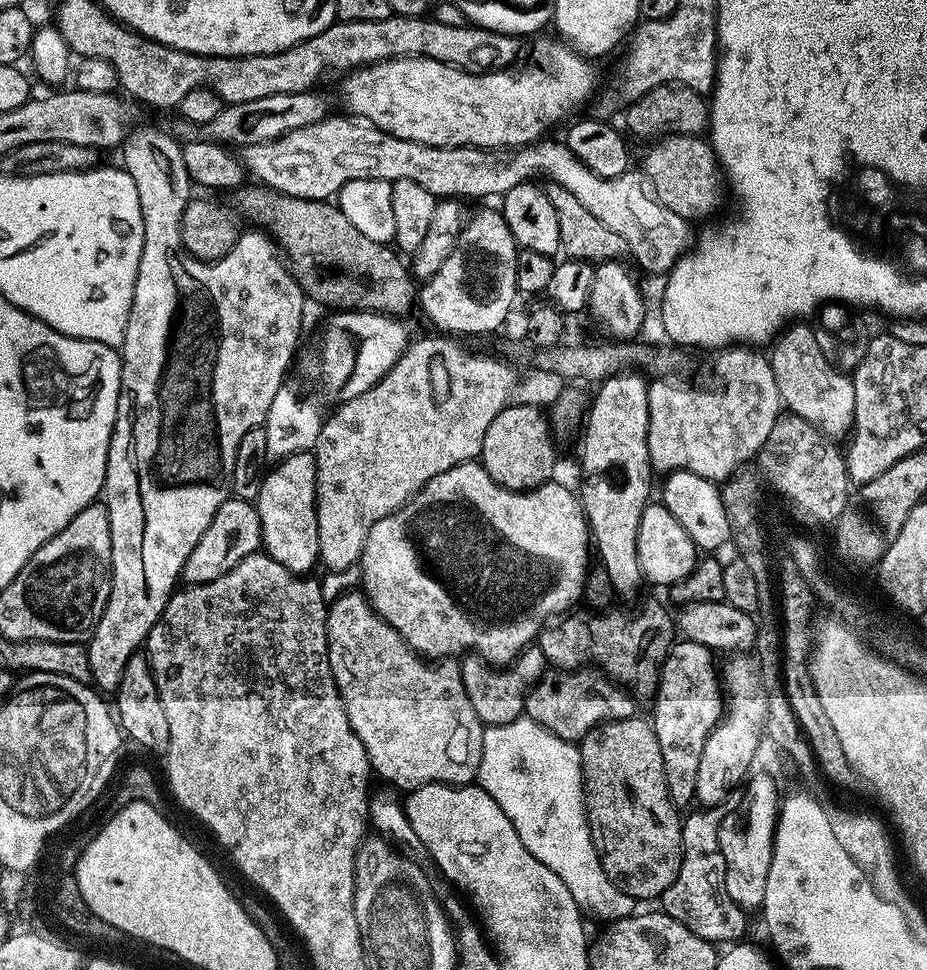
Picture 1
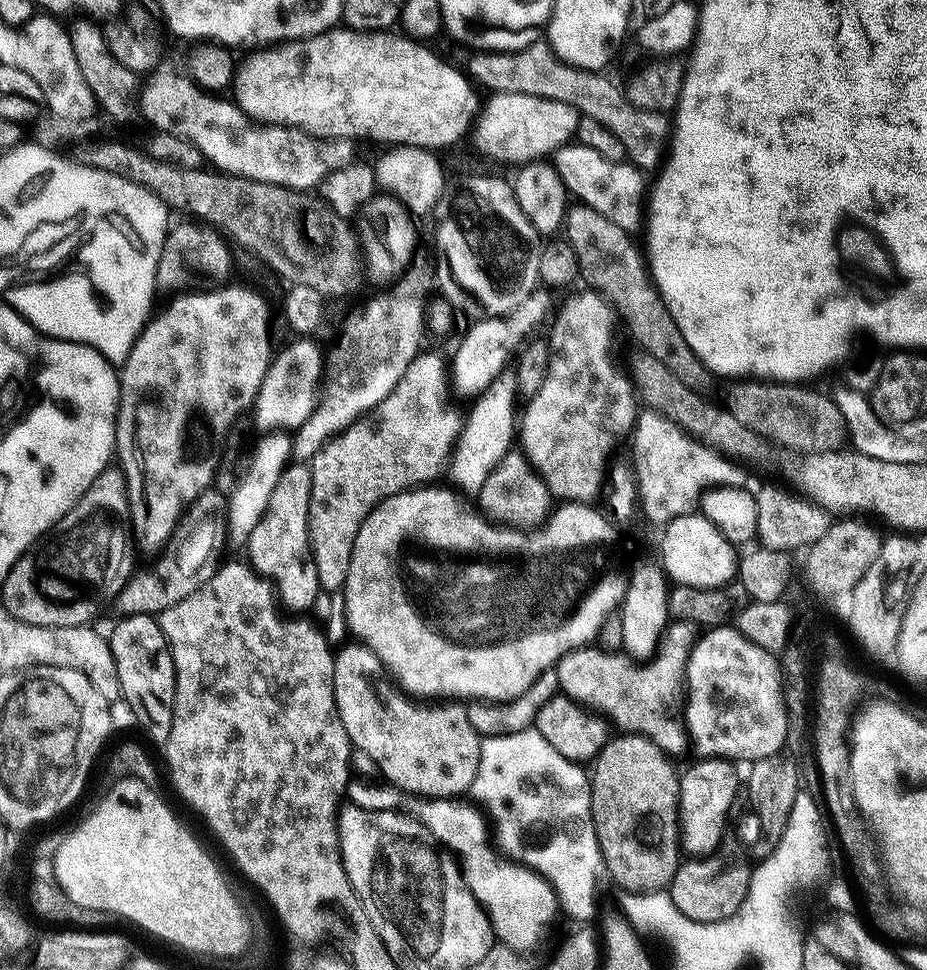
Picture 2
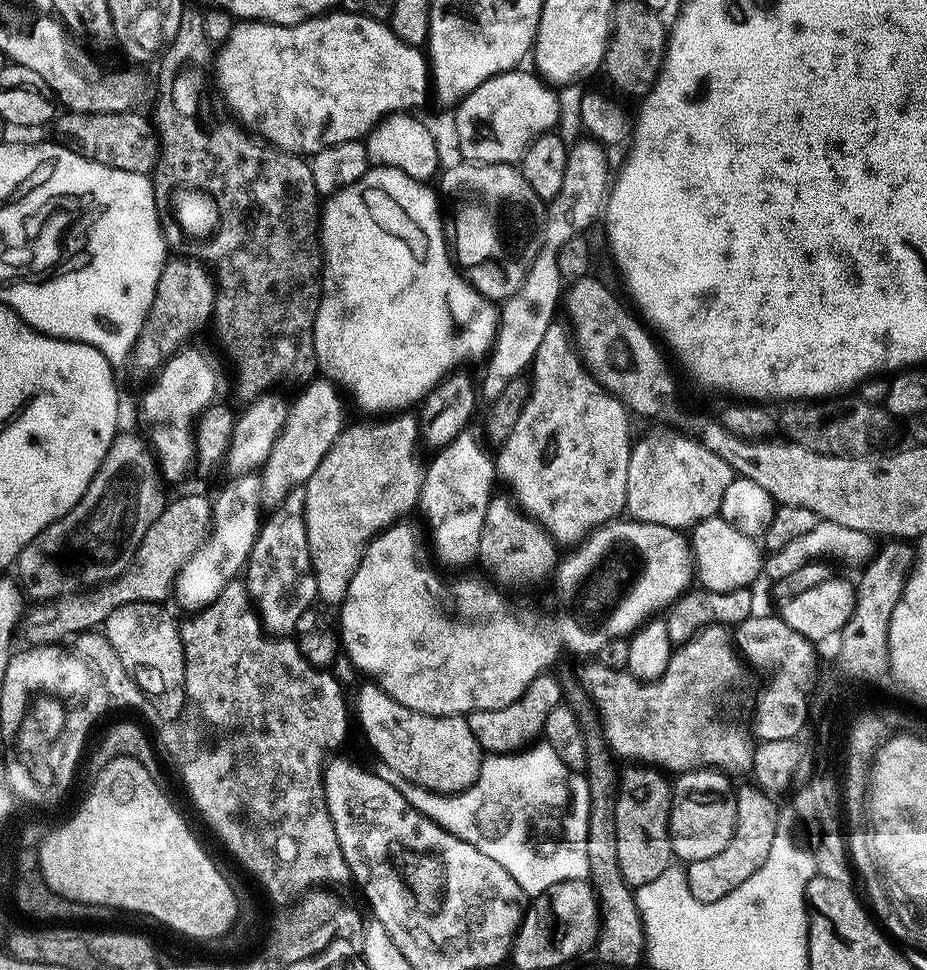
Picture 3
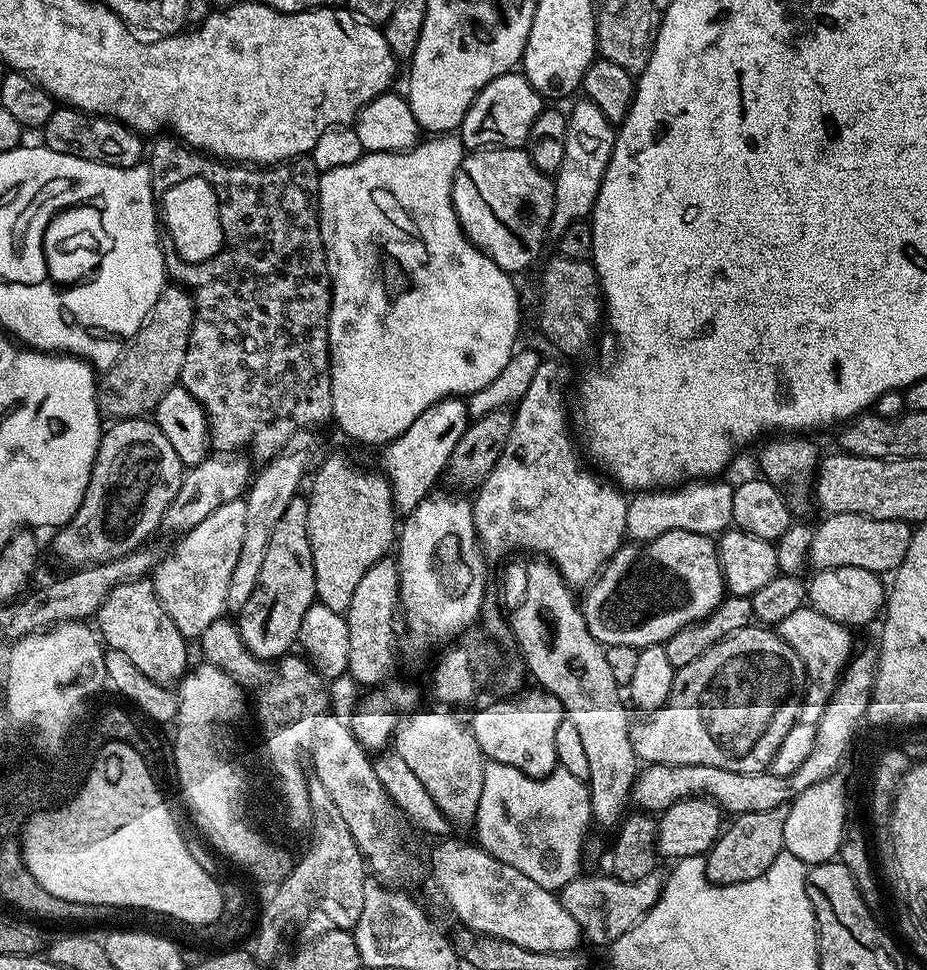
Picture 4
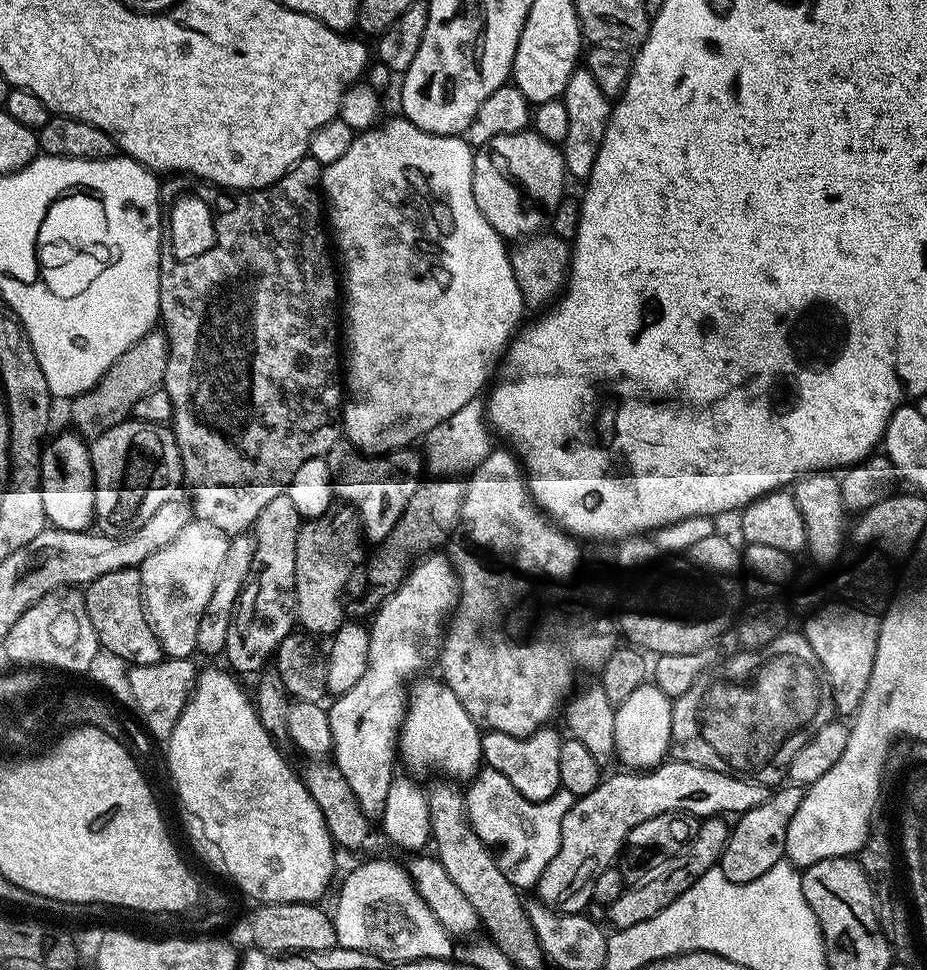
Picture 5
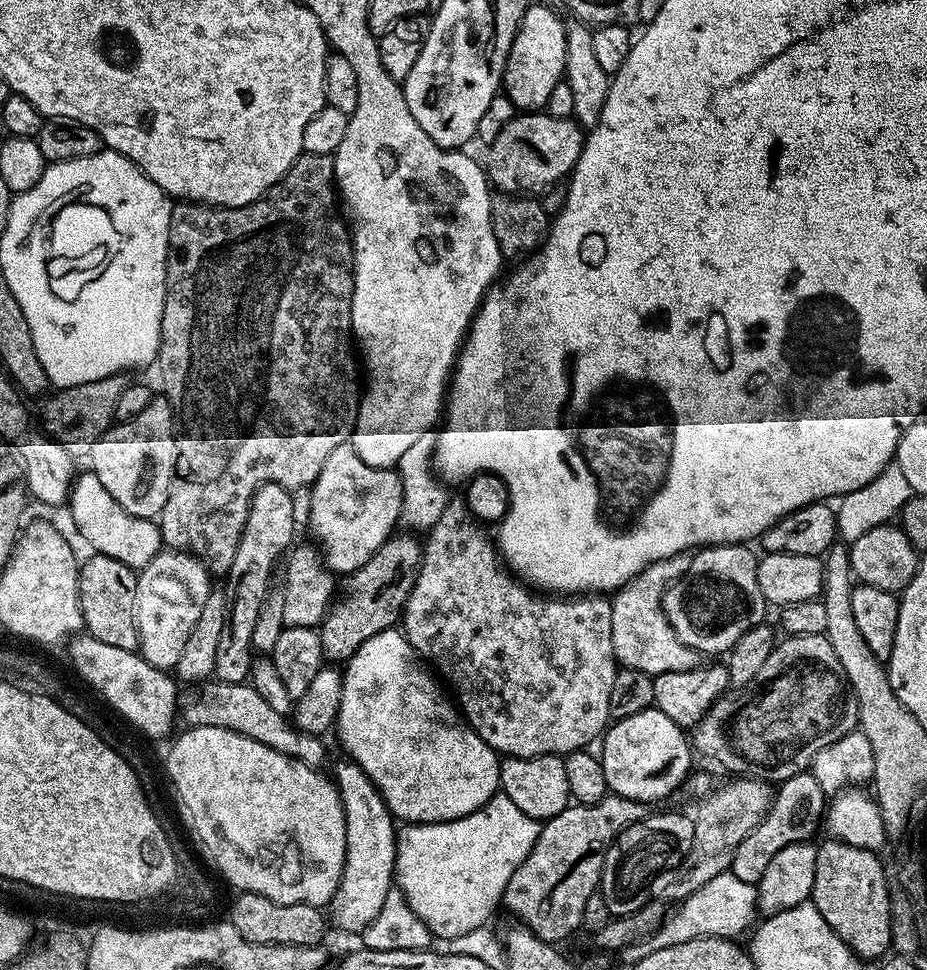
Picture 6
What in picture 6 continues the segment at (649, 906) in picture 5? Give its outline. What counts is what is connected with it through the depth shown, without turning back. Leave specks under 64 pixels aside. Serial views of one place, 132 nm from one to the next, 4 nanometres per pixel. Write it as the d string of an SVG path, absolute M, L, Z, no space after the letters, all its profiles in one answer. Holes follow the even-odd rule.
M732 778L729 784L717 787L699 801L700 809L694 812L696 829L692 851L684 858L684 863L671 873L672 876L664 884L665 901L679 902L694 894L710 878L729 871L732 867L732 855L737 846L756 829L758 822L768 812L772 804L774 788L767 780L753 780L751 778Z

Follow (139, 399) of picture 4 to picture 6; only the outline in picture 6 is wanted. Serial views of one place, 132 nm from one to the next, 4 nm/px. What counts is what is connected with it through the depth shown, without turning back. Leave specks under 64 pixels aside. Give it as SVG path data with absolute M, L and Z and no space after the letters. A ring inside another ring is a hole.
M117 374L98 378L98 382L82 382L82 386L70 386L53 391L43 401L45 402L43 431L51 439L57 440L72 457L87 457L94 442L98 442L104 433L113 427L118 398L122 396L122 390L126 390L129 382L127 375Z

